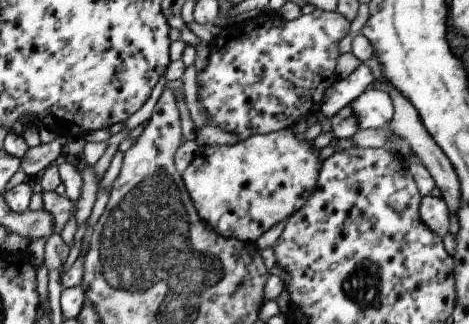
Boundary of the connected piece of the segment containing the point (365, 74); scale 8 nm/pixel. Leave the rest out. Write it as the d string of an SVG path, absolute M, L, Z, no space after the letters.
M359 64L349 76L337 79L333 86L325 89L318 113L323 113L330 119L339 109L349 105L357 95L369 88L373 79L369 67Z

